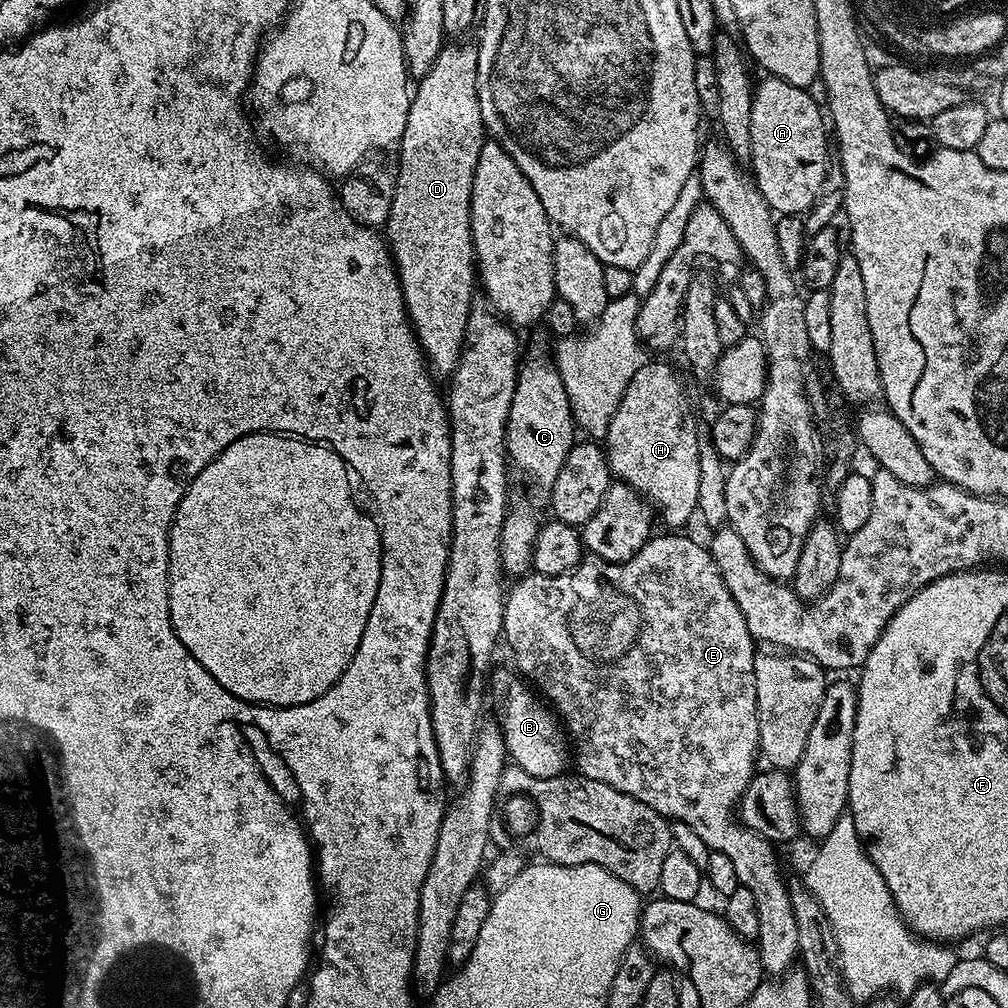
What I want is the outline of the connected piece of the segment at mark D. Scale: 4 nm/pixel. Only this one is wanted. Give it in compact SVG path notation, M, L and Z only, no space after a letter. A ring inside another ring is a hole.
M464 42L445 43L443 50L438 54L434 66L423 77L420 83L415 85L412 92L412 105L406 118L406 130L402 130L402 138L398 145L400 151L400 169L395 169L396 189L390 206L388 223L386 225L386 243L392 254L392 262L396 269L396 277L400 280L400 289L404 295L404 305L408 311L408 319L412 321L412 330L416 334L416 340L420 343L420 349L431 367L444 374L450 374L460 363L460 352L464 348L464 335L468 333L468 316L472 313L474 301L472 301L472 286L478 282L478 272L474 267L474 253L472 250L472 191L474 190L474 170L478 166L478 154L482 152L482 146L486 139L486 129L482 122L482 110L478 102L478 54L477 45L460 44Z

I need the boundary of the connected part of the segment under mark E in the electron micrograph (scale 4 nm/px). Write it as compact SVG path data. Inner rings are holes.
M684 534L668 535L672 536L653 535L648 543L642 546L642 550L634 554L634 558L621 564L588 558L580 567L573 568L566 574L544 576L541 572L533 571L519 577L513 583L516 584L513 588L511 585L504 601L502 640L503 643L508 643L508 648L516 659L517 670L525 676L523 679L551 705L562 721L567 739L574 749L574 764L580 767L577 768L579 775L606 782L606 786L614 786L614 790L630 794L630 798L638 798L638 802L646 802L646 806L658 810L658 814L662 814L669 821L686 822L686 826L690 826L698 834L698 838L706 842L709 850L726 854L726 858L734 862L734 871L738 874L740 887L750 890L750 894L754 894L754 902L758 905L758 934L755 943L760 950L760 961L769 977L779 978L798 960L798 922L794 922L794 910L790 906L789 881L784 880L783 874L780 873L780 860L772 849L775 848L773 841L745 828L736 813L742 794L757 771L756 760L758 761L760 756L758 702L754 682L754 662L758 648L746 626L746 618L742 616L738 602L726 586L711 551L688 536L680 536Z

